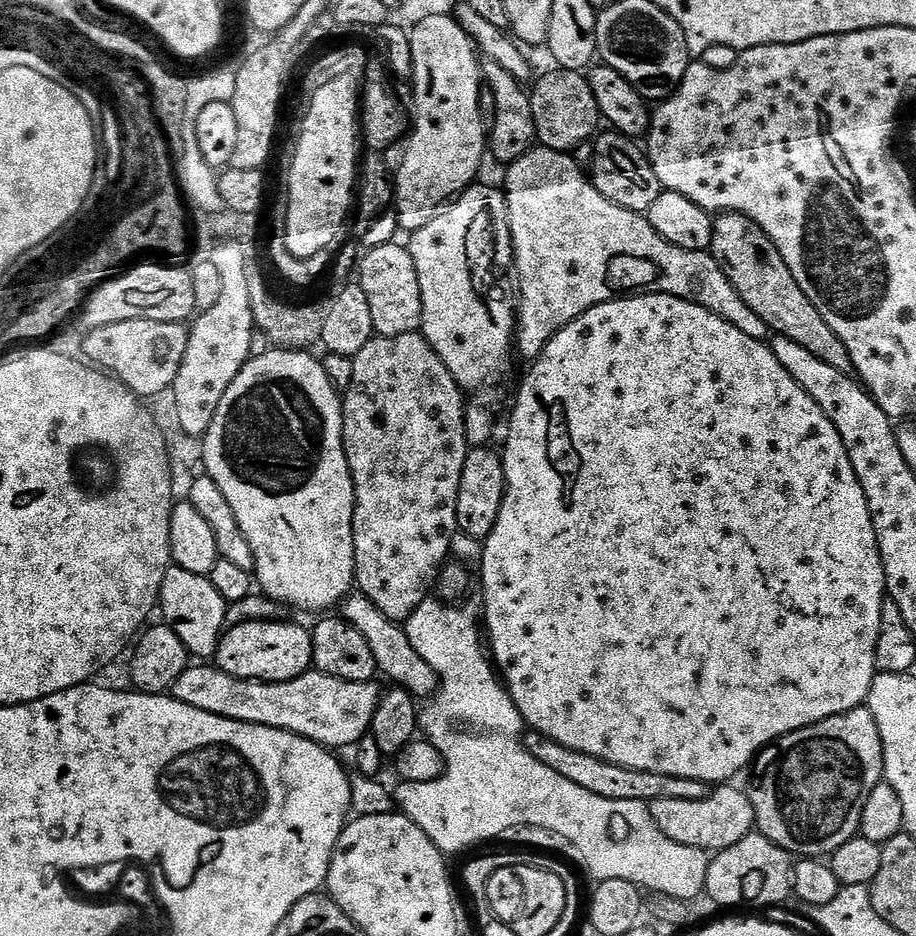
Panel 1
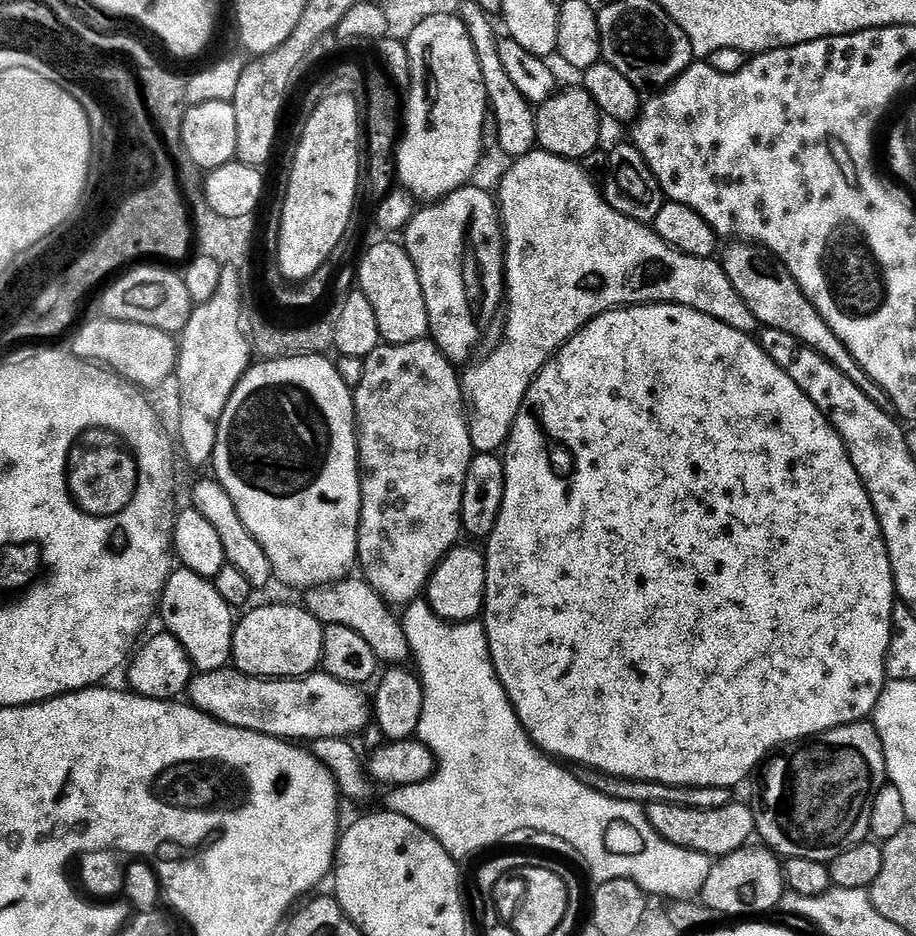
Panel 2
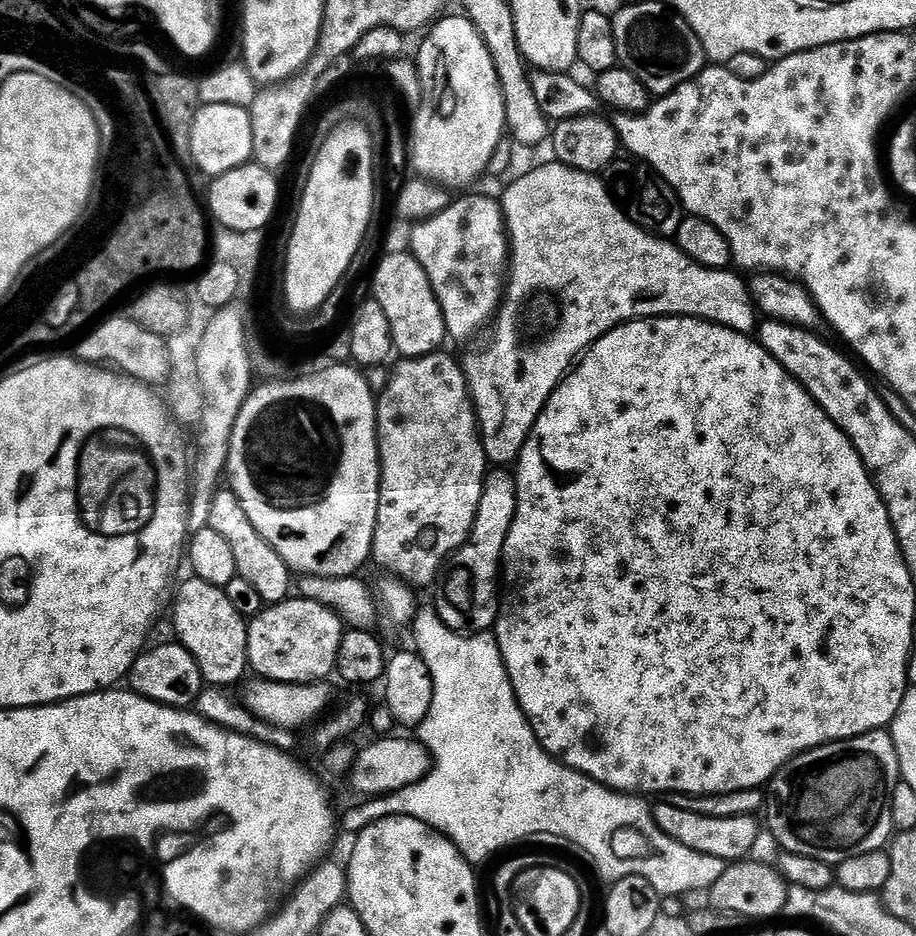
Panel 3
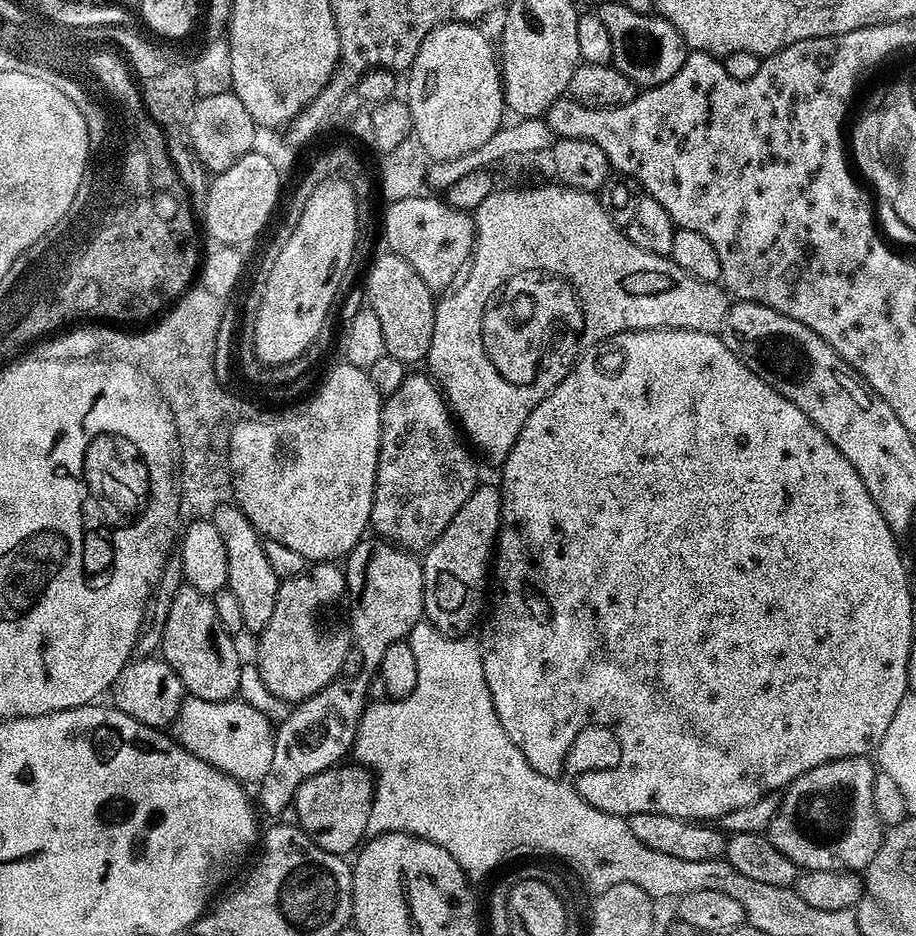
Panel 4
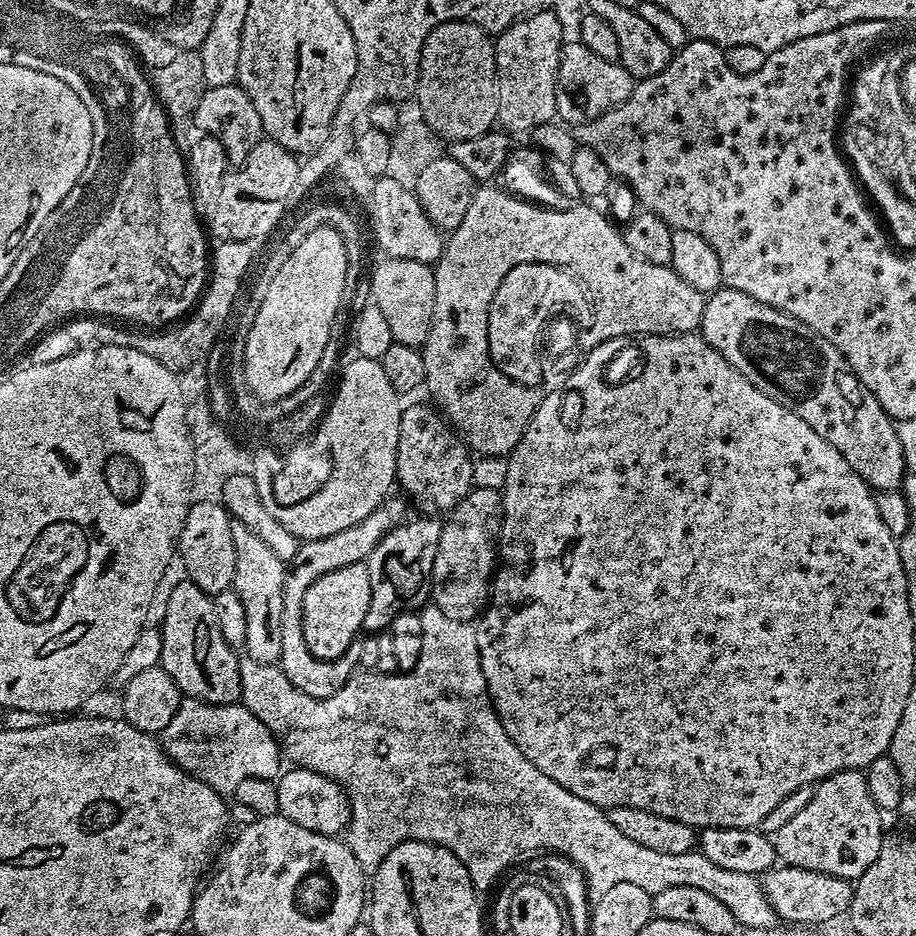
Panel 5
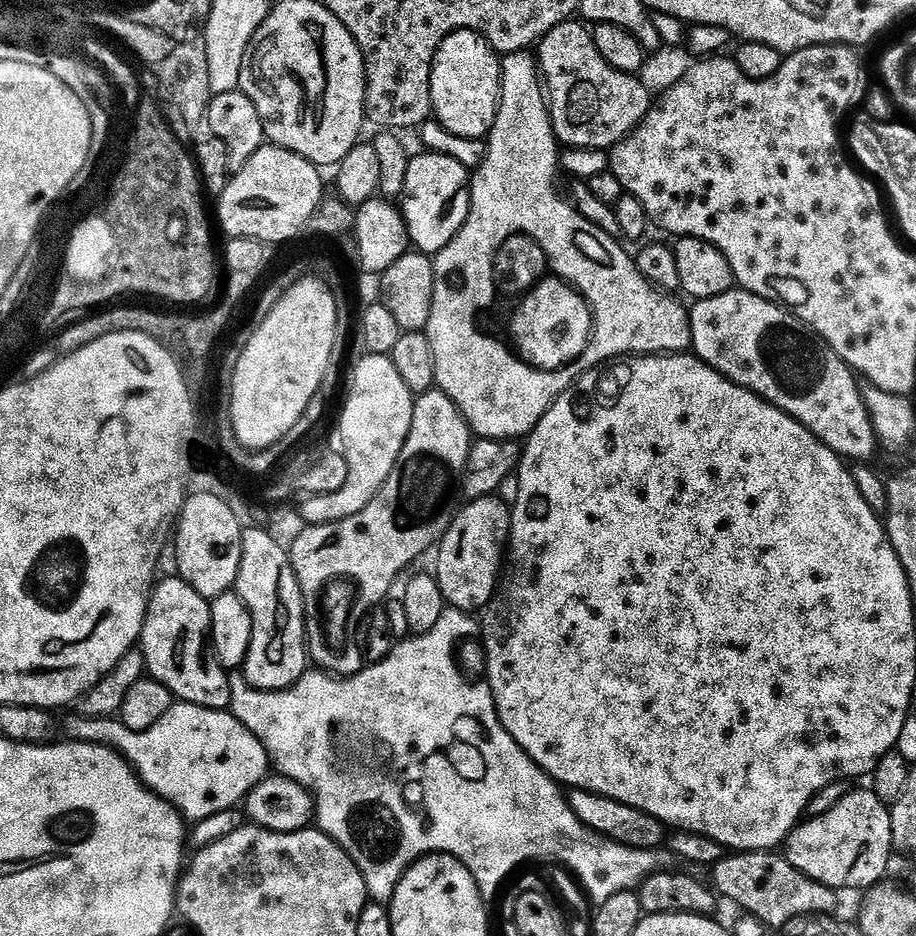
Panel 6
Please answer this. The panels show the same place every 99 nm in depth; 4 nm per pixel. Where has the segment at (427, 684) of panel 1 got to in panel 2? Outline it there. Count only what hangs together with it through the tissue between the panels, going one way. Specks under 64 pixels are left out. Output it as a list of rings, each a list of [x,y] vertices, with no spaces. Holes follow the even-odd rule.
[[[349,578],[340,580],[326,588],[314,588],[302,600],[303,607],[308,609],[314,618],[327,626],[350,626],[361,638],[366,638],[370,650],[380,659],[384,666],[404,666],[409,663],[408,639],[404,633],[404,626],[399,615],[369,586],[363,578]]]

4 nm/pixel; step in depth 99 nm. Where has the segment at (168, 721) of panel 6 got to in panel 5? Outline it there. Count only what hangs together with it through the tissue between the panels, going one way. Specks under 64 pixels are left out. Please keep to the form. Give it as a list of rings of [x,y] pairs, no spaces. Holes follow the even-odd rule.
[[[185,699],[174,722],[162,733],[162,748],[173,764],[192,775],[223,796],[233,795],[242,782],[261,780],[275,781],[281,775],[282,749],[279,740],[252,711],[239,705],[204,704],[198,700]]]

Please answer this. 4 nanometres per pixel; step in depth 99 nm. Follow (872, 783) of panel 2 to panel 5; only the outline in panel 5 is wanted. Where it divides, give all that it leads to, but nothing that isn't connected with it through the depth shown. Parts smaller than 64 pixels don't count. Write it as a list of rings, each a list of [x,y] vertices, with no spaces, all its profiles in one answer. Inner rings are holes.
[[[863,771],[840,772],[828,780],[821,780],[815,785],[812,794],[812,801],[801,812],[794,813],[776,834],[774,833],[774,843],[779,859],[790,868],[814,870],[818,874],[830,874],[834,878],[853,882],[861,880],[866,870],[870,870],[870,866],[878,862],[878,854],[882,854],[882,846],[886,839],[885,817],[874,802],[874,798],[870,798],[867,775]]]

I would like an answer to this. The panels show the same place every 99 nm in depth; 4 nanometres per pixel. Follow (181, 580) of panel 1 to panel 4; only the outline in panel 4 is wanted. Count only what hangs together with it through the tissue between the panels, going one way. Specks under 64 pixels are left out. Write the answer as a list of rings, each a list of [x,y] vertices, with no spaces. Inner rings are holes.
[[[187,586],[181,588],[181,592],[172,600],[168,621],[162,624],[163,659],[167,660],[178,678],[182,678],[184,691],[189,697],[205,699],[210,703],[235,701],[240,690],[240,652],[234,645],[228,644],[227,635],[220,633],[215,603],[198,590]]]

